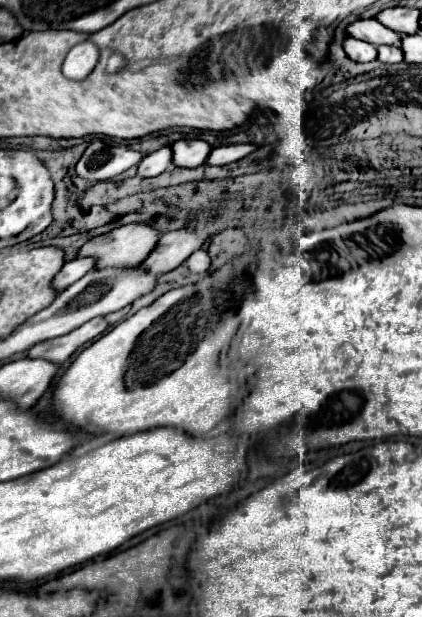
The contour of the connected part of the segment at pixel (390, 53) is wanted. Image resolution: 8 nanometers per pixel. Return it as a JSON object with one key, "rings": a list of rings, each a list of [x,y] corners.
{"rings":[[[380,45],[378,47],[378,61],[382,63],[398,63],[404,59],[404,53],[400,47],[394,45]]]}

